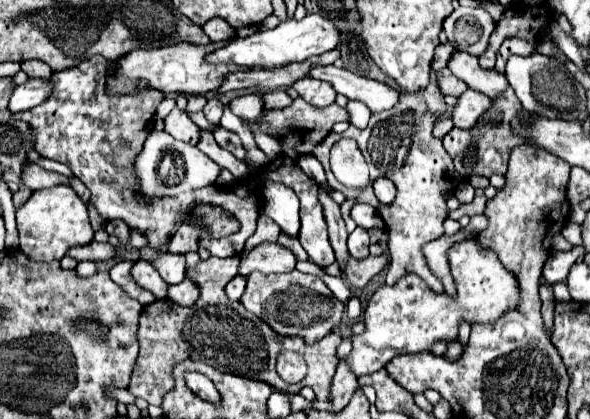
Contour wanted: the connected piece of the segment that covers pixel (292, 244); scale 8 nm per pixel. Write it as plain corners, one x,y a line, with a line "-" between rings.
287,238
287,240
285,240
285,246
295,254
295,260
297,260
297,262
301,262
301,260
309,260
307,252
303,252
303,246
299,244
297,238

